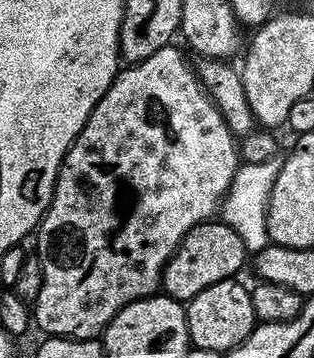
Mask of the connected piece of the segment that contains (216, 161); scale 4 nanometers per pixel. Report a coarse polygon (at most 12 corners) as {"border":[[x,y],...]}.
{"border":[[181,47],[123,67],[36,229],[46,336],[101,337],[221,209]]}

